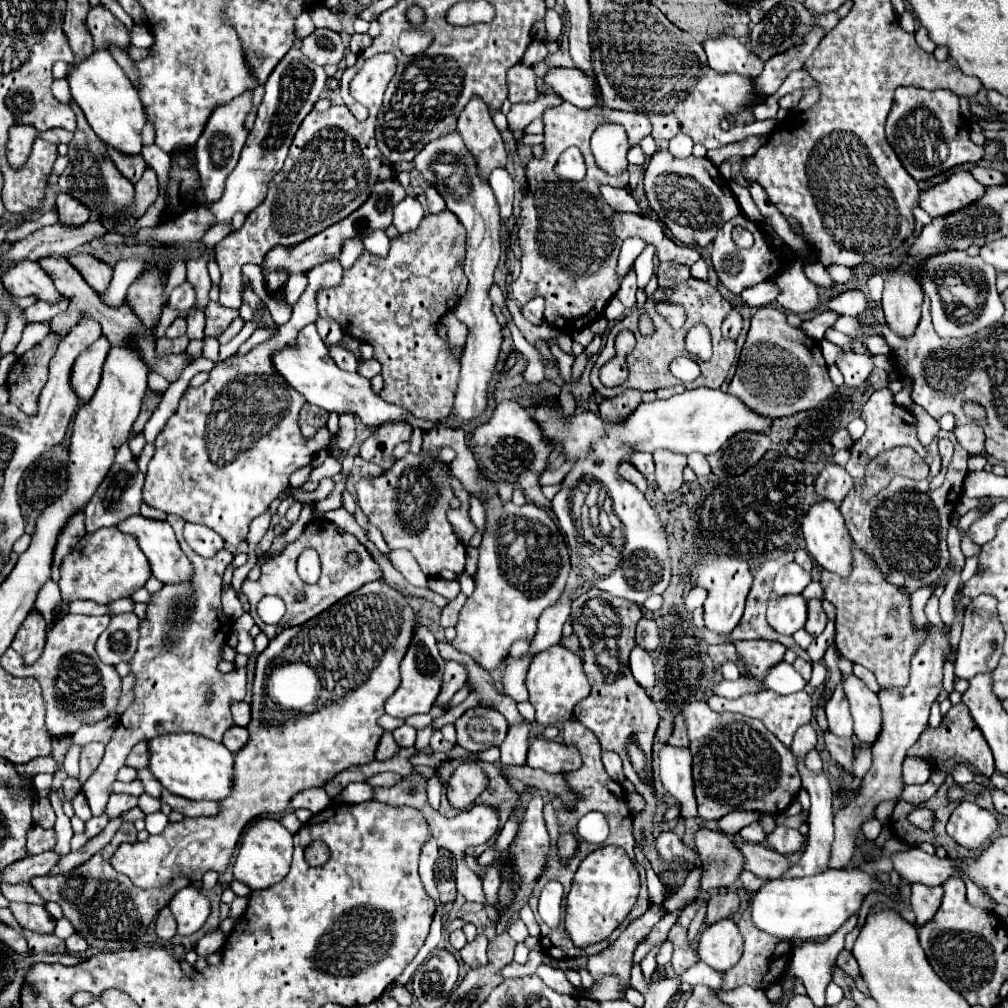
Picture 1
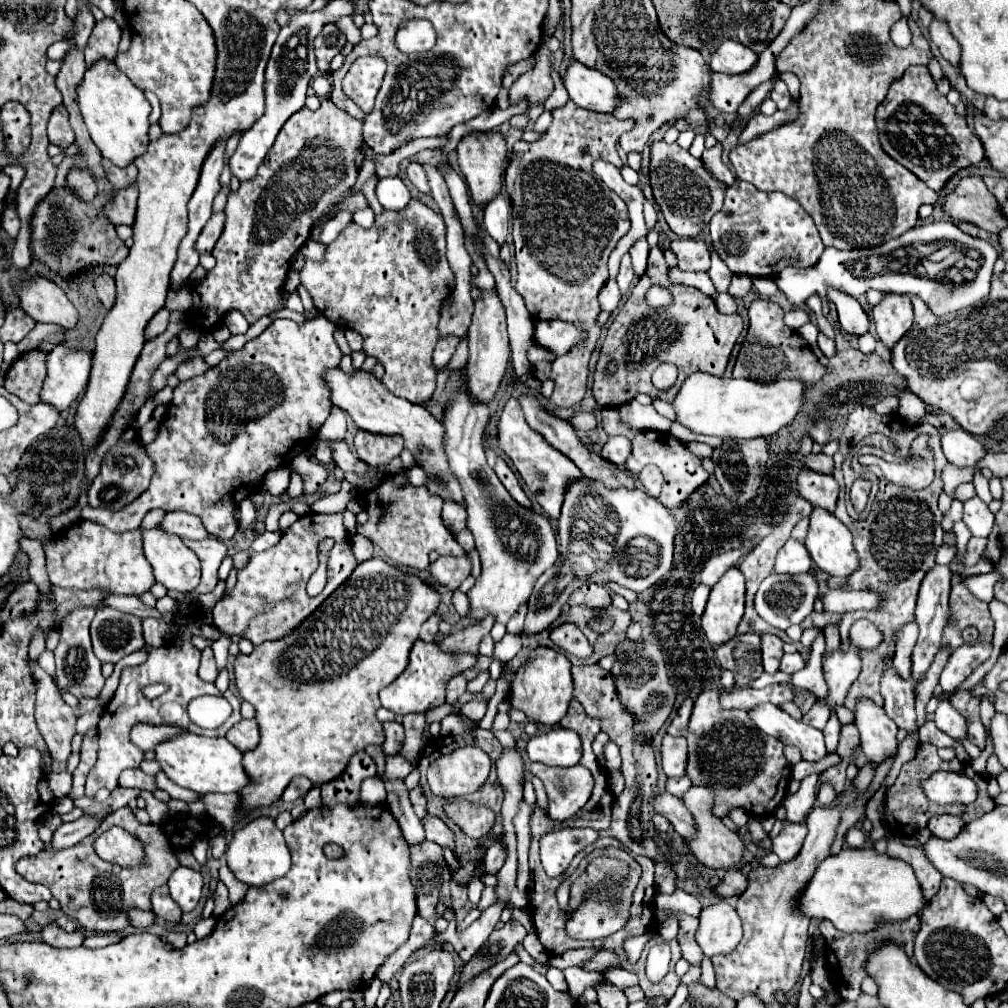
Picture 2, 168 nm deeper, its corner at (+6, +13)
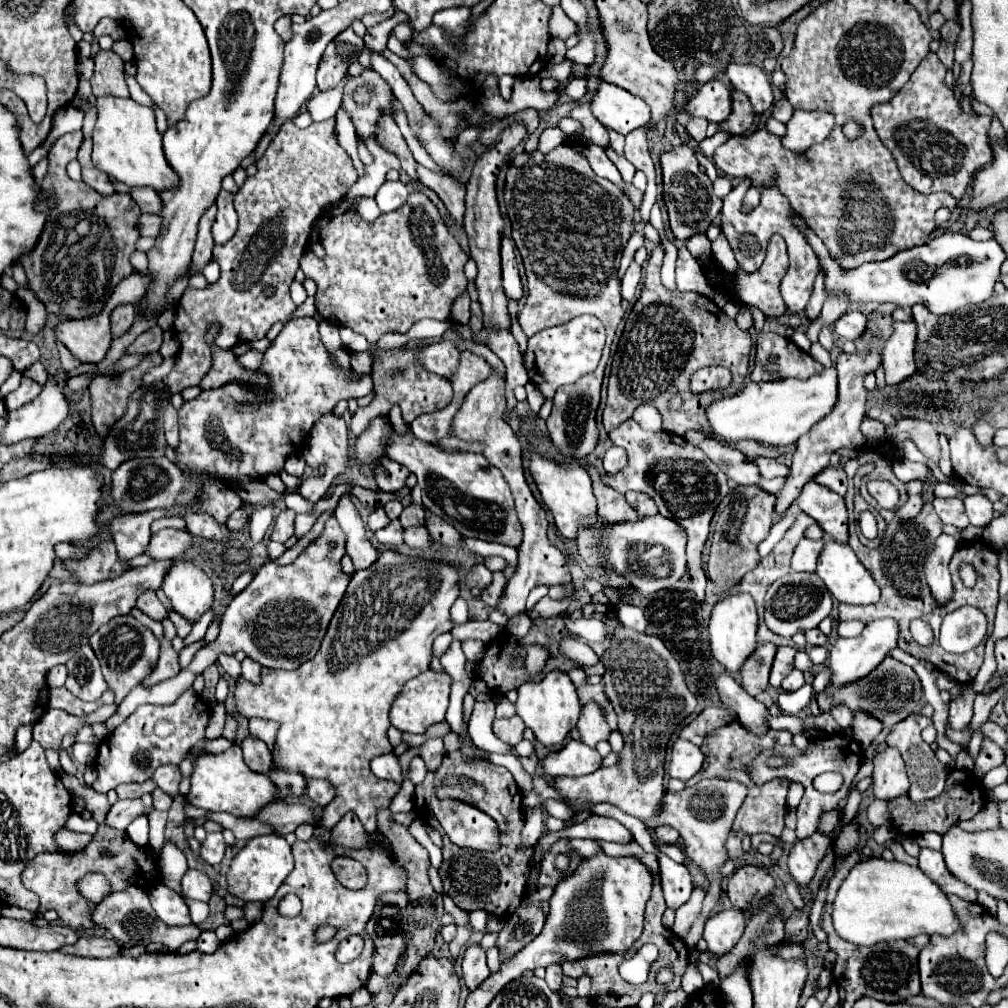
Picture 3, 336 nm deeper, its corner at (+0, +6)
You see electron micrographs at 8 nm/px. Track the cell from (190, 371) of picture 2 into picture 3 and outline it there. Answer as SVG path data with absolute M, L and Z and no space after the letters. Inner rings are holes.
M214 348L214 360L212 360L212 368L208 370L208 374L200 380L200 388L202 390L210 390L210 388L218 388L230 380L240 380L240 382L248 382L248 384L256 384L256 386L266 386L268 380L266 376L258 374L258 372L250 372L244 370L238 362L236 356L232 354L232 350L224 350L224 348Z

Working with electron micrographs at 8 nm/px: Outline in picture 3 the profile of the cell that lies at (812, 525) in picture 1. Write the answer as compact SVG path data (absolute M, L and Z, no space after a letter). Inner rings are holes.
M826 536L824 538L824 548L822 548L820 556L818 556L816 574L824 580L826 588L840 602L848 602L848 604L874 604L880 598L880 588L876 586L876 582L870 576L870 572L862 566L862 562L858 560L858 556L850 548L850 544L836 542L836 540Z

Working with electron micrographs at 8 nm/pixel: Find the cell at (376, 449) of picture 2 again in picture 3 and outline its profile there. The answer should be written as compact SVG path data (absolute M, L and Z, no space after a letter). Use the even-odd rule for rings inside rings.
M382 458L374 466L374 478L376 478L376 484L382 492L400 490L406 482L406 476L408 476L408 470L390 458Z

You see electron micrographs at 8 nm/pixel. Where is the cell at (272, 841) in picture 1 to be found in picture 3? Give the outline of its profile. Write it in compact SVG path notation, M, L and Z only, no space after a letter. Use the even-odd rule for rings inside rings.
M262 834L262 836L250 838L230 864L230 870L226 874L228 892L242 898L244 902L252 902L252 900L266 902L276 894L276 890L286 880L286 876L292 872L292 868L294 868L292 852L290 852L288 842L282 836Z

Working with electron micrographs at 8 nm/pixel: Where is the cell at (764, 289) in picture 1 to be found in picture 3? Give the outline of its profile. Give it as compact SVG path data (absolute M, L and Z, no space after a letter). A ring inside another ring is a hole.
M796 220L800 228L806 230L806 238L814 252L820 254L824 270L824 290L828 298L844 298L848 304L882 304L890 302L900 308L912 308L914 304L924 304L934 314L952 314L960 308L980 304L988 300L994 292L994 284L1000 276L1000 266L1006 260L1004 250L996 240L976 242L962 232L942 232L934 236L928 244L914 246L898 252L896 256L882 262L866 262L858 268L844 270L838 260L834 260L822 240L806 228L802 220ZM948 262L968 262L968 266L952 266Z

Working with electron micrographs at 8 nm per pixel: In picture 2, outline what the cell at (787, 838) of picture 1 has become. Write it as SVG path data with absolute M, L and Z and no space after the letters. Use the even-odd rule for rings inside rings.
M784 823L784 829L772 841L772 851L780 857L782 863L792 861L792 857L796 857L796 853L802 849L806 831L808 829L804 823Z

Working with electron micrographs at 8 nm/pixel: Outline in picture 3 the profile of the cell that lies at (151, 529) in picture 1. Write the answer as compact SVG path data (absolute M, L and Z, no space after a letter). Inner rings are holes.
M172 560L162 590L172 600L172 608L190 622L196 622L214 600L212 580L194 560Z

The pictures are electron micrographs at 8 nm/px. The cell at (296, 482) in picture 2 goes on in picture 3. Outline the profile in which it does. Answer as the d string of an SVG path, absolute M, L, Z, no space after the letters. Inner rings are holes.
M290 456L290 460L286 460L284 464L284 470L292 476L302 476L304 474L304 468L306 468L306 462L302 460L302 456Z

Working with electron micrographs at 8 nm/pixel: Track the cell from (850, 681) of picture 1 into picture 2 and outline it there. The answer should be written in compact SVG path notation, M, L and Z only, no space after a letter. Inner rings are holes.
M860 699L854 723L862 737L862 751L870 763L880 765L896 755L898 727L892 719L888 719L882 707L868 699Z

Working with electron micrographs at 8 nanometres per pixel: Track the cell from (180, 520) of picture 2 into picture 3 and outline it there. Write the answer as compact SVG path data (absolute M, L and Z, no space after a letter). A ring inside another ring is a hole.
M164 528L150 538L146 552L154 560L170 560L190 552L194 546L196 546L196 538L188 530Z

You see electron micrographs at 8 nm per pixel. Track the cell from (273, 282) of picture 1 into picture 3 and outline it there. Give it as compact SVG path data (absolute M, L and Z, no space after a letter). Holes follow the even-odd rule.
M336 118L312 122L308 128L298 128L292 120L286 122L282 126L282 132L278 132L274 144L270 144L270 148L266 150L266 156L258 162L258 172L252 178L246 178L244 186L236 192L234 208L238 212L240 224L232 240L216 248L216 262L222 270L218 282L208 284L204 290L186 288L176 308L174 330L180 340L180 352L176 356L176 366L164 378L172 394L182 392L188 386L196 386L210 370L212 350L206 342L208 326L218 326L214 346L232 348L238 342L262 340L274 322L286 322L288 316L296 310L290 298L290 284L298 270L298 260L306 252L308 232L314 228L316 220L326 214L328 204L336 204L338 200L342 200L358 180L350 156L342 150L334 136L334 126ZM266 288L272 288L274 292L266 296Z

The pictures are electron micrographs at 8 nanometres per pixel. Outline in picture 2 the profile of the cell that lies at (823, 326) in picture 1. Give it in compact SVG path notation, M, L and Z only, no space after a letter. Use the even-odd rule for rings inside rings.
M794 309L794 311L788 311L786 315L784 315L784 323L790 327L790 329L798 329L798 327L802 327L804 323L808 323L810 319L808 319L808 313L806 311L802 311L802 309Z

